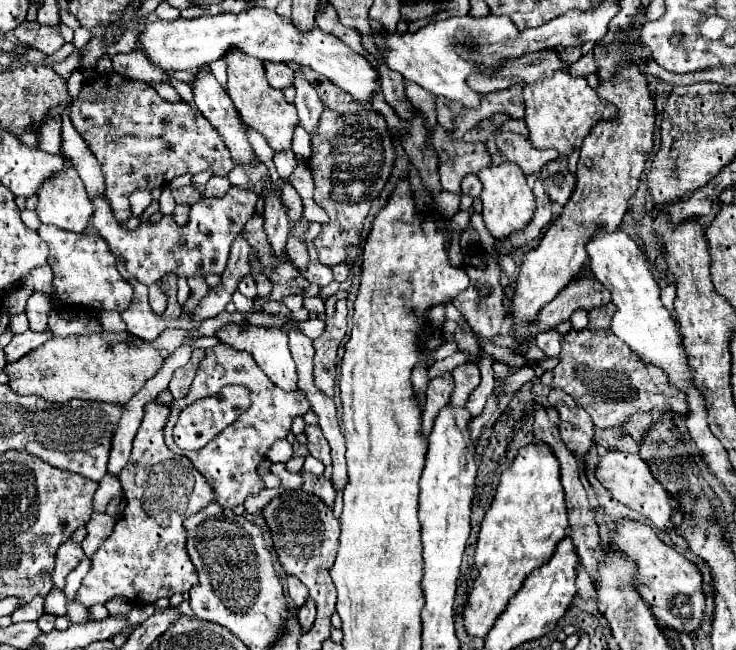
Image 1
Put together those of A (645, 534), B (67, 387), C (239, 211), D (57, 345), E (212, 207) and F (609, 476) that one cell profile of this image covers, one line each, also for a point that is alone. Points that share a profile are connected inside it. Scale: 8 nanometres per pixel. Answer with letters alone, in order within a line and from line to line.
A
B D
C E
F

